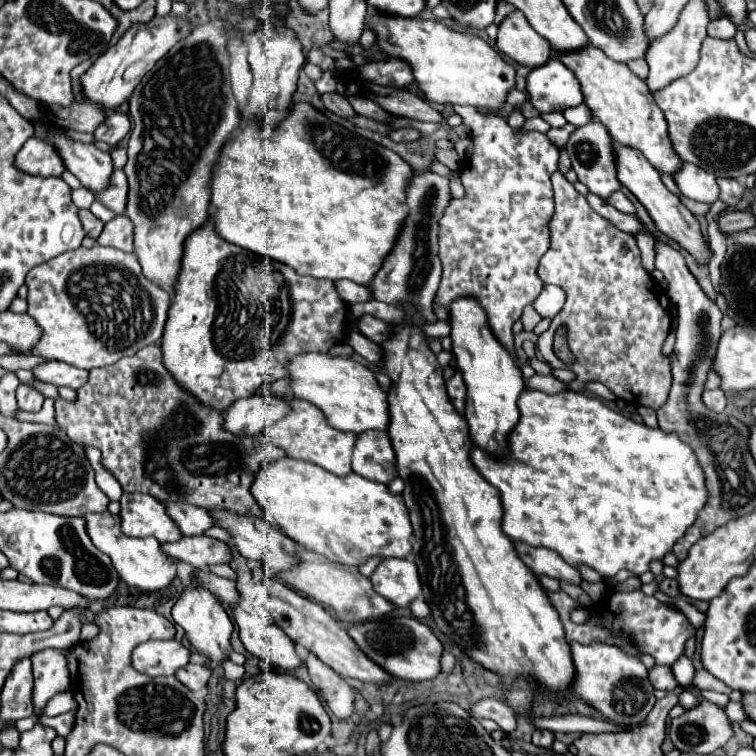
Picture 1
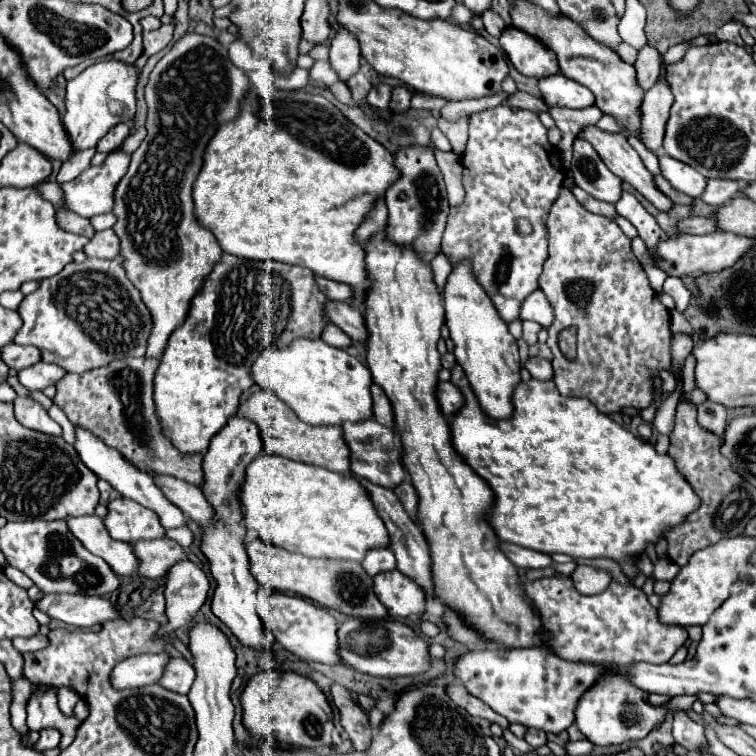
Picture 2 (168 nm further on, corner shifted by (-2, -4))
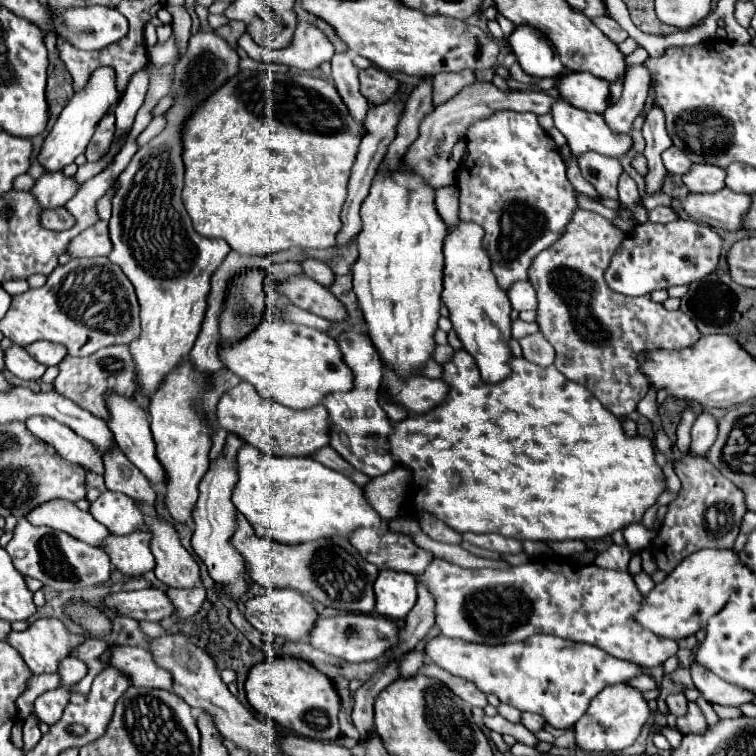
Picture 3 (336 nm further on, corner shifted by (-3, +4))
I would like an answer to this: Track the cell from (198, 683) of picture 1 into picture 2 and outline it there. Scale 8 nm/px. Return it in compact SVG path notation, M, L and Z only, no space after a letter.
M173 658L159 680L163 688L179 694L189 694L193 682L195 682L195 670L191 664L183 662L183 658Z

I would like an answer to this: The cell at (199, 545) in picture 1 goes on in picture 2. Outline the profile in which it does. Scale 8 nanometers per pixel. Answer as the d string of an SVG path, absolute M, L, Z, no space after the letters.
M169 538L135 542L133 548L141 560L139 572L145 578L161 578L177 564L177 560L187 560L187 552L183 550L183 546Z

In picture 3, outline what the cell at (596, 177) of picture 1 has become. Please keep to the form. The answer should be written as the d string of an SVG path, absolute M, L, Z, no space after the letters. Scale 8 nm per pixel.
M586 152L578 158L582 176L596 188L596 192L602 198L618 200L616 184L622 174L622 166L618 160L612 160L608 156L600 156L596 152Z

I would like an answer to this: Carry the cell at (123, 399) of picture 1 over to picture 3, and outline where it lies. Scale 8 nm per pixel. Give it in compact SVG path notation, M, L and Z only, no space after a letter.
M126 344L120 346L108 346L108 348L100 348L98 352L94 352L92 356L84 356L84 358L76 358L76 356L68 356L68 360L64 360L60 364L60 374L54 380L54 388L70 398L72 402L76 402L80 408L92 412L98 418L108 418L108 412L104 410L104 392L106 390L116 390L118 394L124 392L124 396L128 398L140 398L136 392L136 384L132 382L132 358L130 358L130 350Z

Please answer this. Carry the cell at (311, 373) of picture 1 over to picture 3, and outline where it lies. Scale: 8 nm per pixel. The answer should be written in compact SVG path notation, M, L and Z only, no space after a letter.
M264 320L246 340L220 344L218 356L240 380L250 382L262 396L288 408L312 408L326 394L348 392L352 388L352 372L344 364L336 340L326 332L302 324Z

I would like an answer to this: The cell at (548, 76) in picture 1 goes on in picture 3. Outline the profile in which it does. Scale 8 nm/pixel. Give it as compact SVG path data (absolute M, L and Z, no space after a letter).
M572 72L562 76L560 94L576 108L604 114L610 104L610 82L592 76L590 72Z

